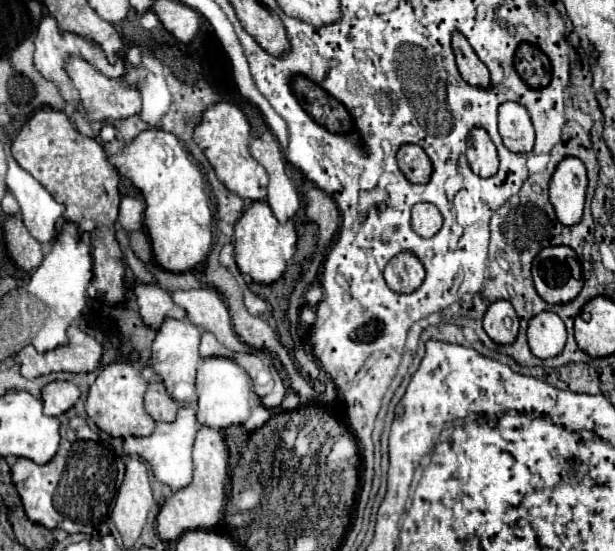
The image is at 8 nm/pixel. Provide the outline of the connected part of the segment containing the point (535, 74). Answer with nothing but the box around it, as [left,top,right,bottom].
[514,41,552,89]

